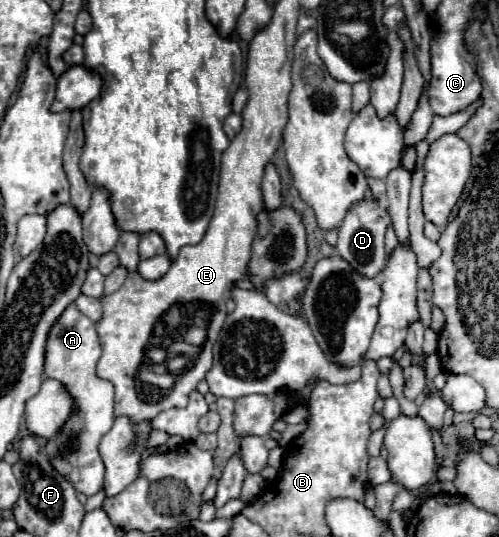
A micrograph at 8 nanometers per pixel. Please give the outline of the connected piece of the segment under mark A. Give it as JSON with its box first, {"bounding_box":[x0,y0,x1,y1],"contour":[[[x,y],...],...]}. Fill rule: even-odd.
{"bounding_box":[45,305,113,495],"contour":[[[69,305],[65,313],[55,321],[49,331],[47,351],[45,351],[45,373],[47,377],[59,379],[73,399],[77,401],[79,411],[61,427],[57,437],[49,439],[47,453],[53,467],[73,483],[73,487],[85,495],[93,495],[103,487],[105,467],[99,457],[97,445],[101,437],[113,425],[113,385],[95,375],[95,365],[101,357],[101,345],[95,331],[95,323],[85,317],[75,305]]]}

